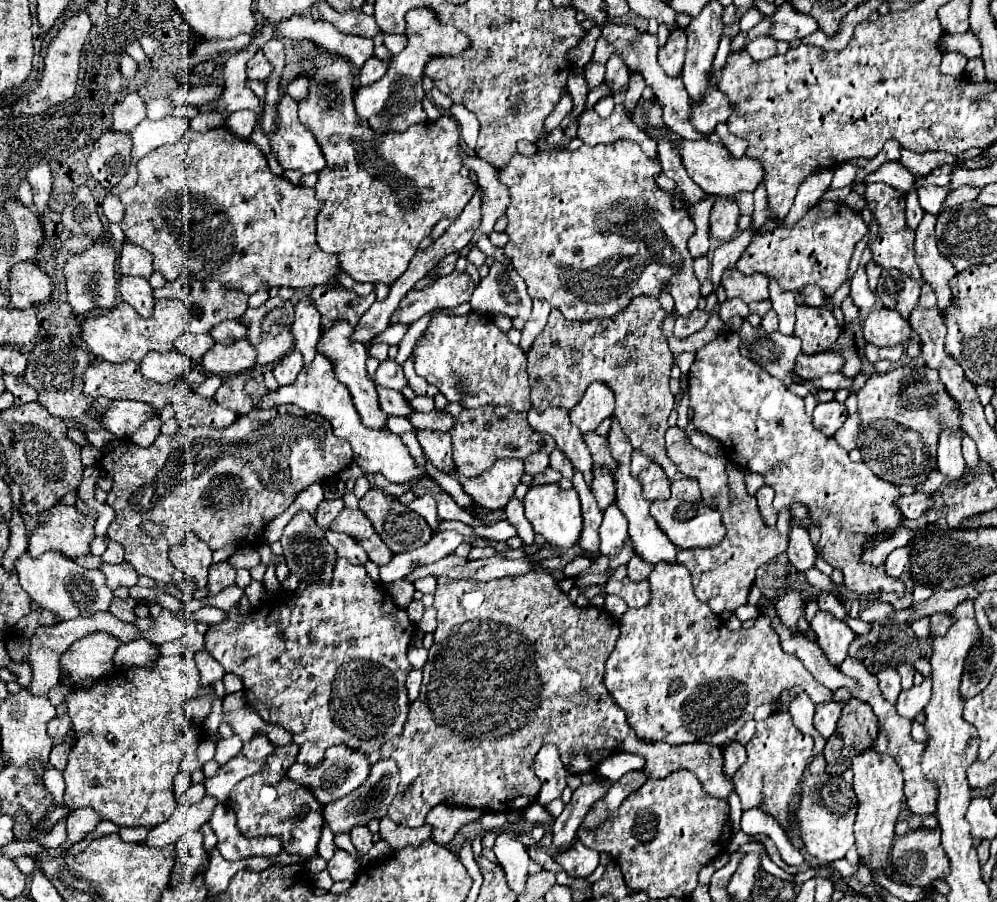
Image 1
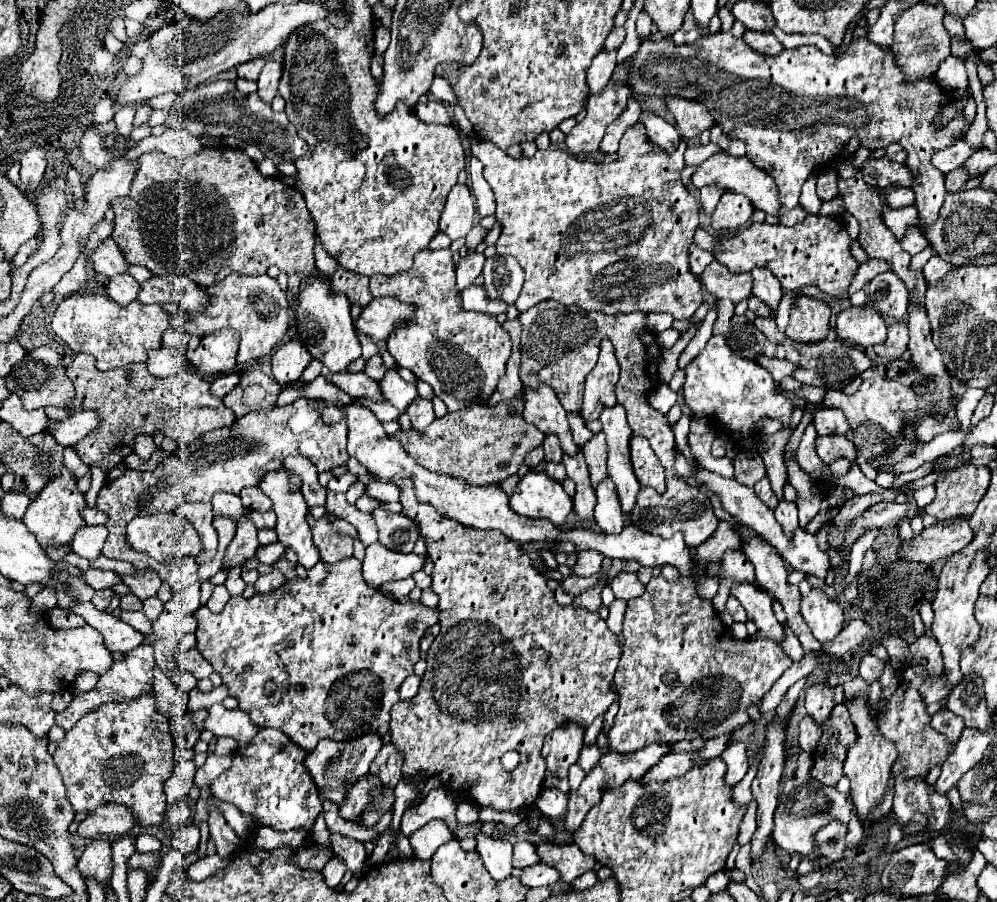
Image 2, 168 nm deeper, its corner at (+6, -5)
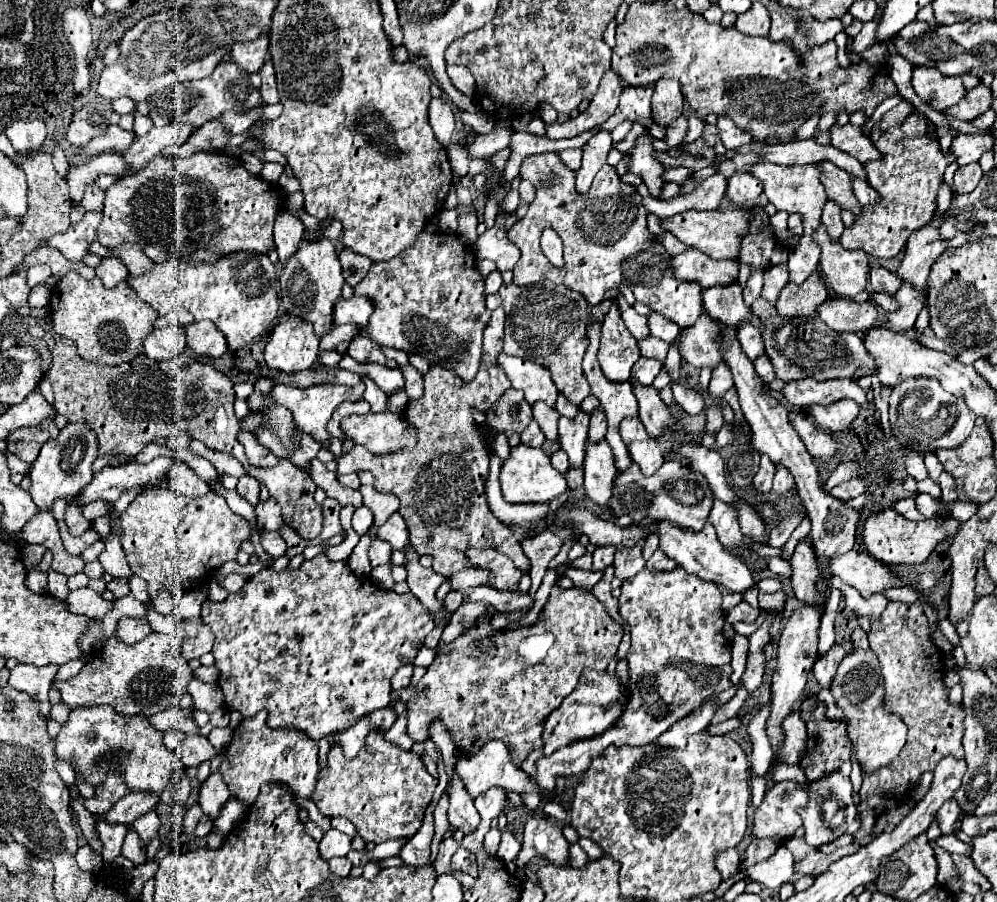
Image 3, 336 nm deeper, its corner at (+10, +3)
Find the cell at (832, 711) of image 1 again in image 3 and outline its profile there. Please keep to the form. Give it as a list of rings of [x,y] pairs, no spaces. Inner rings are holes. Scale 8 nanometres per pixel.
[[[834,645],[826,657],[822,657],[822,659],[818,659],[818,661],[814,663],[812,673],[814,673],[814,677],[816,677],[816,683],[818,683],[822,689],[830,689],[830,683],[832,683],[832,679],[834,679],[834,671],[838,669],[838,663],[840,663],[840,659],[842,659],[844,655],[846,655],[846,651],[844,651],[840,645]]]

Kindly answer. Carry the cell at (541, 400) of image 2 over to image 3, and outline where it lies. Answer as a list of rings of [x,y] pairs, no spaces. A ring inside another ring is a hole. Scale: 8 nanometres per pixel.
[[[500,355],[498,363],[506,371],[512,387],[524,391],[524,397],[530,405],[544,401],[548,407],[554,407],[558,389],[554,387],[550,371],[546,367],[510,355]]]

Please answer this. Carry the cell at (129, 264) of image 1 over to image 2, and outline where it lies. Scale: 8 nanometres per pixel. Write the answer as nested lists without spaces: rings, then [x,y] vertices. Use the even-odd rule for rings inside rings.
[[[110,237],[104,239],[102,243],[98,243],[98,247],[88,257],[90,257],[96,273],[102,273],[106,277],[114,277],[118,273],[126,273],[128,263],[122,257],[122,253],[118,251],[118,245]]]

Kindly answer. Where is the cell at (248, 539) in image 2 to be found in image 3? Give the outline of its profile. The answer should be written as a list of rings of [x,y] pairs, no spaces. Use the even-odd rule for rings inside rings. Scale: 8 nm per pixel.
[[[250,475],[240,477],[240,479],[238,479],[238,485],[236,485],[236,491],[238,491],[238,495],[242,495],[252,507],[256,507],[256,503],[258,503],[258,493],[260,493],[260,485],[258,485],[258,481],[256,481],[254,477],[250,477]]]

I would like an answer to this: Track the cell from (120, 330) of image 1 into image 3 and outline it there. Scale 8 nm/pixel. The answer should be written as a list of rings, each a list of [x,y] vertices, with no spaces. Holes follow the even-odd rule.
[[[68,273],[54,287],[50,299],[50,317],[52,329],[62,337],[72,339],[82,359],[96,365],[116,367],[142,353],[142,341],[146,335],[150,335],[158,313],[154,307],[150,307],[150,303],[138,299],[138,295],[126,283],[108,289],[98,277],[86,281],[78,273]]]

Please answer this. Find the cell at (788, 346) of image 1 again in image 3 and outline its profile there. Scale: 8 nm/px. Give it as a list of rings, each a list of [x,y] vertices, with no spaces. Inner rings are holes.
[[[738,283],[728,287],[712,287],[702,291],[704,307],[706,311],[718,319],[720,323],[728,327],[740,327],[742,323],[754,323],[758,329],[762,329],[760,321],[754,321],[750,315],[750,309],[742,301],[742,287]]]

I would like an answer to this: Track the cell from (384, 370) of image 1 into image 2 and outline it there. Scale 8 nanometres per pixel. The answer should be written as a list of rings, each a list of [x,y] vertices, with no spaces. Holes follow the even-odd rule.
[[[378,353],[366,361],[364,375],[368,375],[368,377],[370,377],[370,379],[374,379],[374,381],[380,381],[380,379],[384,377],[384,373],[386,373],[386,367],[382,365],[382,359],[380,359],[380,355],[378,355]]]

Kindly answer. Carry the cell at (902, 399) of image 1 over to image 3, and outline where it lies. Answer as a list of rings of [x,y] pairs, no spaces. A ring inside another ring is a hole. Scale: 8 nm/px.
[[[854,379],[790,381],[784,387],[784,397],[790,405],[800,405],[800,407],[810,407],[814,403],[828,405],[830,401],[840,401],[840,399],[854,399],[860,407],[866,407],[868,403],[866,391],[860,389]]]

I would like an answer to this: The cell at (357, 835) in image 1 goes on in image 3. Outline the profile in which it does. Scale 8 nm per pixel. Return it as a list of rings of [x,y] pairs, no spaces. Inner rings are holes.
[[[328,829],[320,841],[320,855],[322,859],[344,857],[352,849],[352,839],[336,829]]]

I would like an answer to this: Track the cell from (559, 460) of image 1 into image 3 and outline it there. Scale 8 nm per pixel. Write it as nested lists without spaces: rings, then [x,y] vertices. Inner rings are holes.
[[[536,403],[532,407],[534,411],[534,421],[540,425],[542,433],[546,435],[548,441],[558,441],[558,419],[560,413],[552,407],[548,407],[546,403]]]

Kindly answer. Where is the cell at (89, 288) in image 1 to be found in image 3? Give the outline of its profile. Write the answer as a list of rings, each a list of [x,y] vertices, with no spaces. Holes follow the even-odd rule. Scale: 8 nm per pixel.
[[[96,183],[86,187],[84,199],[82,199],[82,207],[86,211],[102,211],[104,209],[104,191]]]

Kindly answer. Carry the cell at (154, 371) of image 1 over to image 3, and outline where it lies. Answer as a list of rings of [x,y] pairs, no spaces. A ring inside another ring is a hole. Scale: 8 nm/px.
[[[166,327],[166,329],[154,329],[144,339],[144,353],[150,359],[156,361],[170,361],[178,357],[186,350],[186,335],[184,327]]]

